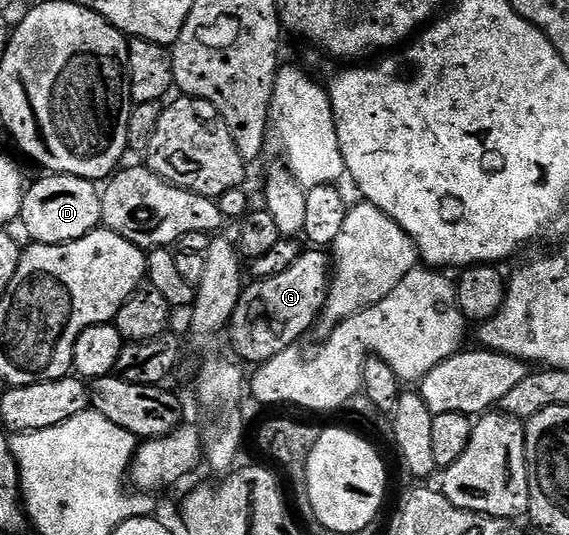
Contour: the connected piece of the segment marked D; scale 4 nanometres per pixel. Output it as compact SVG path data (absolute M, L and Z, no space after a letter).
M46 174L43 175L43 180L38 180L34 185L27 187L22 194L22 215L20 217L20 224L26 227L26 232L31 237L29 238L33 243L36 244L67 244L73 240L79 240L88 235L88 233L93 232L95 228L102 224L102 193L100 191L99 185L93 180L85 180L79 176L63 176L61 174Z

